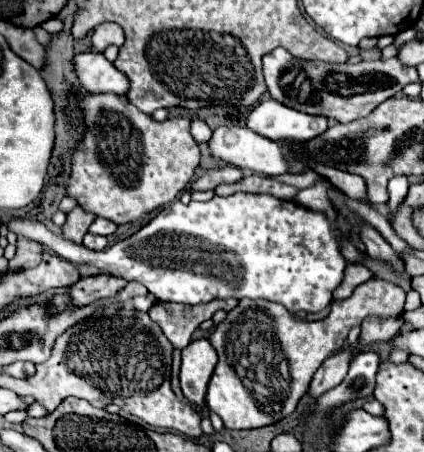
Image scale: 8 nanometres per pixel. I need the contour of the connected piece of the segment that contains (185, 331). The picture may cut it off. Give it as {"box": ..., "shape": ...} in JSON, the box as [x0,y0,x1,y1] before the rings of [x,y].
{"box":[148,299,238,349],"shape":[[[218,299],[218,301],[204,303],[204,305],[178,305],[178,303],[162,303],[160,301],[148,313],[162,327],[162,331],[170,339],[170,343],[176,349],[184,349],[190,343],[194,329],[204,319],[212,319],[212,315],[218,309],[230,311],[236,305],[238,305],[236,299],[228,299],[228,301]]]}

